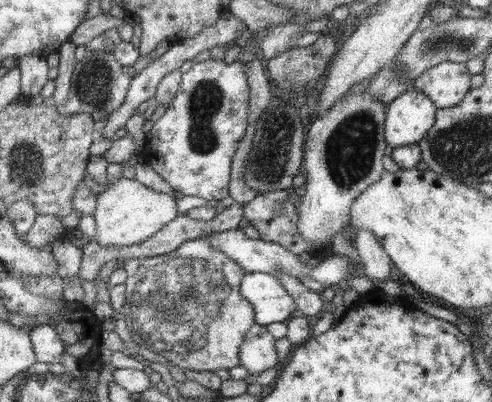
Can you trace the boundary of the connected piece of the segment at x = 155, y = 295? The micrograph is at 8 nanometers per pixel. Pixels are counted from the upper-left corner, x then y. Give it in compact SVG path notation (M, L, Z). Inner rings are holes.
M203 237L197 240L189 240L181 244L174 252L146 258L133 258L130 262L125 261L122 268L126 270L128 278L126 278L125 286L125 307L123 307L120 312L124 316L126 325L128 329L133 332L133 340L142 346L142 348L148 351L160 354L163 358L177 365L180 369L188 369L198 372L214 372L218 368L230 370L237 366L241 366L240 351L241 345L245 343L248 338L248 333L250 328L257 322L257 312L254 306L246 301L245 297L241 294L241 281L245 278L245 269L241 267L237 261L234 261L231 257L225 255L224 252L220 252L218 249L214 248L213 244L210 244L209 240Z

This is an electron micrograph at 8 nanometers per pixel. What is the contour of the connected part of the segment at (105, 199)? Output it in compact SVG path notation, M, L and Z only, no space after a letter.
M122 177L110 187L106 184L97 200L93 217L96 221L95 241L100 246L122 248L144 243L178 216L176 200L169 193L158 192L136 179Z

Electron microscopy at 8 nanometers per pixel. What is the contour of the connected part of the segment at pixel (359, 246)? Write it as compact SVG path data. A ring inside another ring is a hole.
M358 229L352 243L364 264L364 277L374 282L390 278L391 256L378 242L376 235L368 229Z

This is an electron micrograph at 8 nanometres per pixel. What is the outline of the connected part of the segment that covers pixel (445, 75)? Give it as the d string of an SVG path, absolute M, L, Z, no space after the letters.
M439 62L420 74L413 89L431 97L438 110L456 106L470 92L470 79L466 63Z

